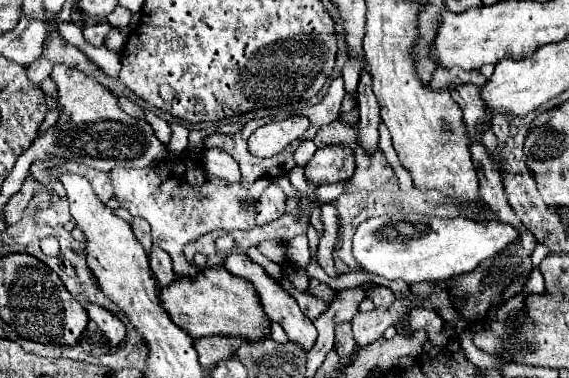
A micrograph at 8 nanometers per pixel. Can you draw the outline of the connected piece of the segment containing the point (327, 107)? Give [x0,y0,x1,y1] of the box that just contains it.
[301,78,345,140]

